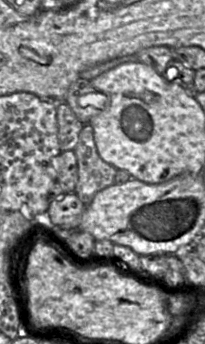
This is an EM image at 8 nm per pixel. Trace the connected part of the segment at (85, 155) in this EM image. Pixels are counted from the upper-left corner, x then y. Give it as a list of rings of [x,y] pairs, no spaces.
[[[84,124],[73,151],[78,163],[78,182],[74,193],[87,206],[99,191],[115,184],[117,169],[99,155],[90,124]]]

